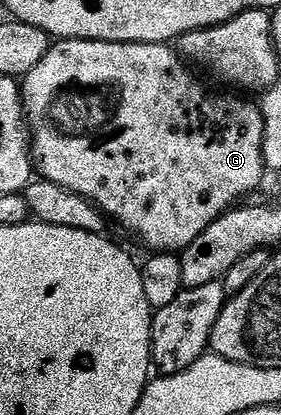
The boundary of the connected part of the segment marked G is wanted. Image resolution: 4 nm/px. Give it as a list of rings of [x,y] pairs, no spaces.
[[[69,38],[56,41],[45,52],[41,64],[29,71],[21,82],[23,113],[27,116],[27,122],[35,122],[35,127],[29,131],[29,137],[33,166],[38,177],[86,198],[102,210],[114,225],[116,222],[121,229],[128,230],[141,245],[148,246],[148,251],[151,252],[186,250],[189,244],[193,244],[193,240],[197,240],[197,236],[201,236],[201,232],[205,232],[205,228],[209,228],[209,224],[213,224],[236,204],[242,203],[246,194],[253,193],[262,184],[263,174],[265,175],[265,124],[262,109],[243,98],[230,98],[227,94],[211,95],[183,65],[184,59],[170,45],[161,42],[98,42]]]

